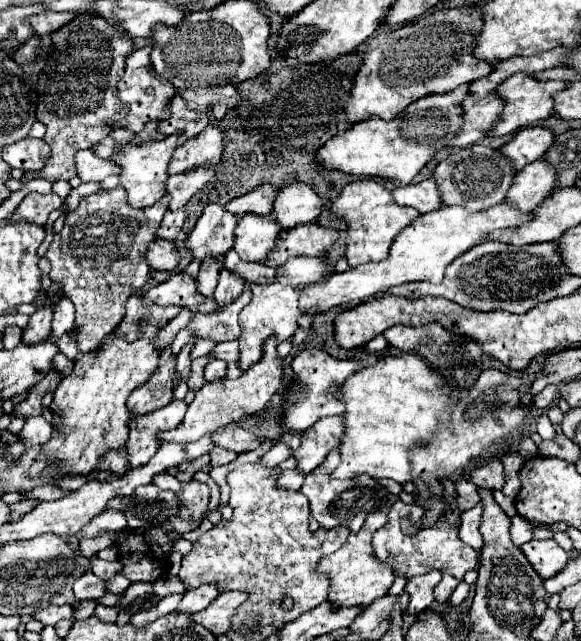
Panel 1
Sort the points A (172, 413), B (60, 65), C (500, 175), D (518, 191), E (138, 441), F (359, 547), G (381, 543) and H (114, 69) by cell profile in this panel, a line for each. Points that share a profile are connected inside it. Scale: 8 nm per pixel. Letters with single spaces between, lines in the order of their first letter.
A E
B H
C
D
F
G

